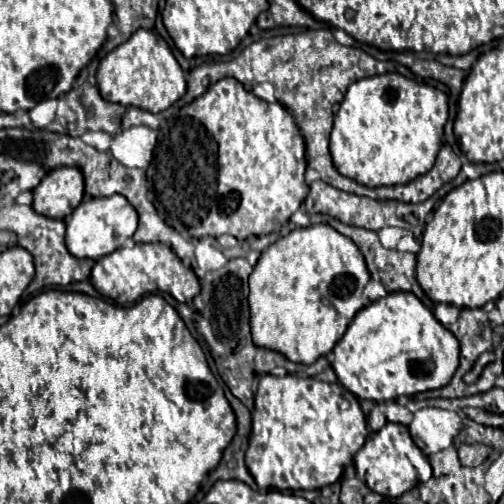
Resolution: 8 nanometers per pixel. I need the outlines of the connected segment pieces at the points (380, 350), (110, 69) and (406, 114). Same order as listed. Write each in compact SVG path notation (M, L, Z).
M394 291L386 297L370 303L368 307L360 309L352 323L348 325L342 339L334 345L334 361L332 369L338 375L338 381L356 397L370 399L376 403L392 401L400 395L412 397L422 391L440 389L448 385L448 379L456 373L458 367L458 355L460 355L460 343L448 331L434 313L410 291Z
M140 29L126 43L110 51L96 71L100 95L110 103L132 105L146 109L150 113L160 113L168 109L186 93L184 71L172 55L168 43L154 31Z
M384 73L360 79L348 87L348 93L334 117L334 129L330 135L330 153L334 167L344 177L372 189L408 183L432 169L432 163L436 161L436 155L442 145L446 121L448 97L432 85L416 83L400 73Z

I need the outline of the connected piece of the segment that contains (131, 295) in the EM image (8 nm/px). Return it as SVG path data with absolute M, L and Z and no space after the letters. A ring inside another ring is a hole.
M136 243L134 247L122 247L104 255L94 263L90 283L100 295L110 297L120 305L134 303L148 293L170 293L176 301L188 303L200 293L200 283L194 271L178 259L172 247L164 243Z

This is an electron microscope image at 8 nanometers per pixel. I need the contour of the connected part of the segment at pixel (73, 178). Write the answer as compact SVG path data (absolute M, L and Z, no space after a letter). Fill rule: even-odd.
M58 167L52 169L34 193L34 211L52 217L64 219L80 205L84 195L84 177L78 167Z

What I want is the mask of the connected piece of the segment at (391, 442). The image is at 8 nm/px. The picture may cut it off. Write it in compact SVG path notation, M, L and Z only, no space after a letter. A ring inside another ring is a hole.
M388 422L382 428L382 431L372 433L366 439L364 447L355 456L354 467L358 477L372 491L376 491L380 495L386 495L386 497L400 497L402 493L406 493L414 485L418 485L418 479L424 483L424 481L428 481L432 477L432 467L428 463L428 457L416 447L407 426L392 422ZM416 471L418 471L418 475L416 475Z

